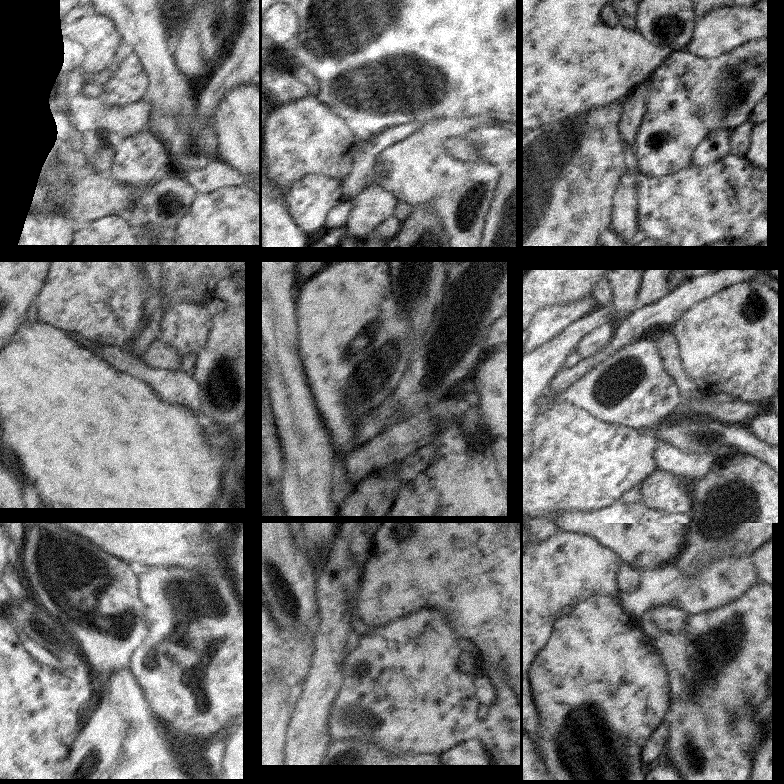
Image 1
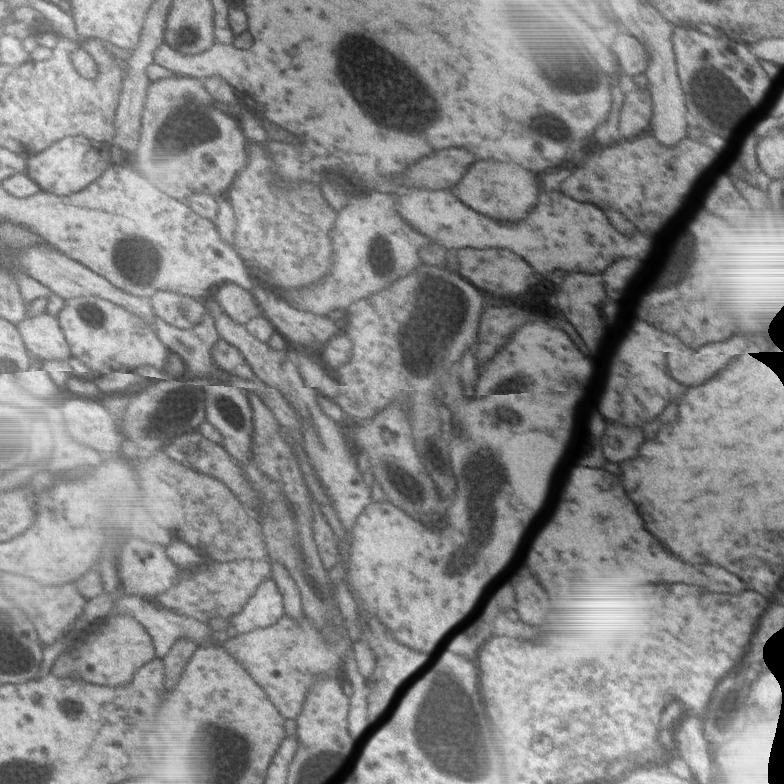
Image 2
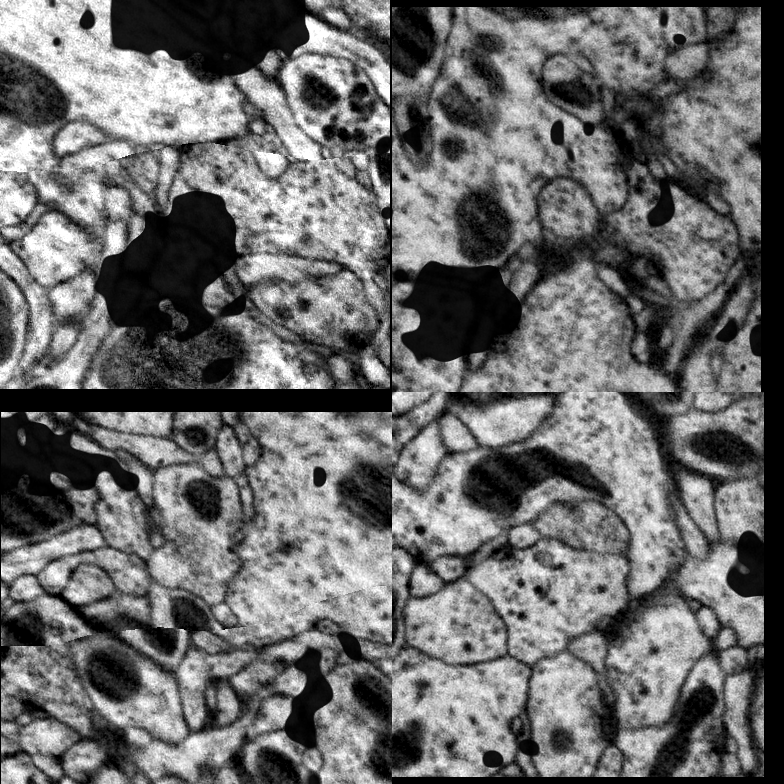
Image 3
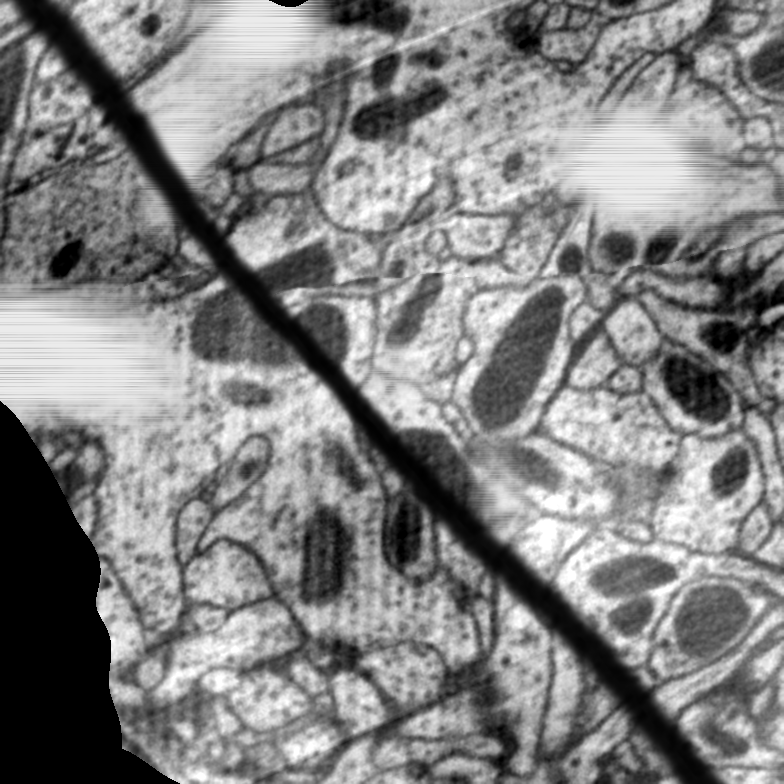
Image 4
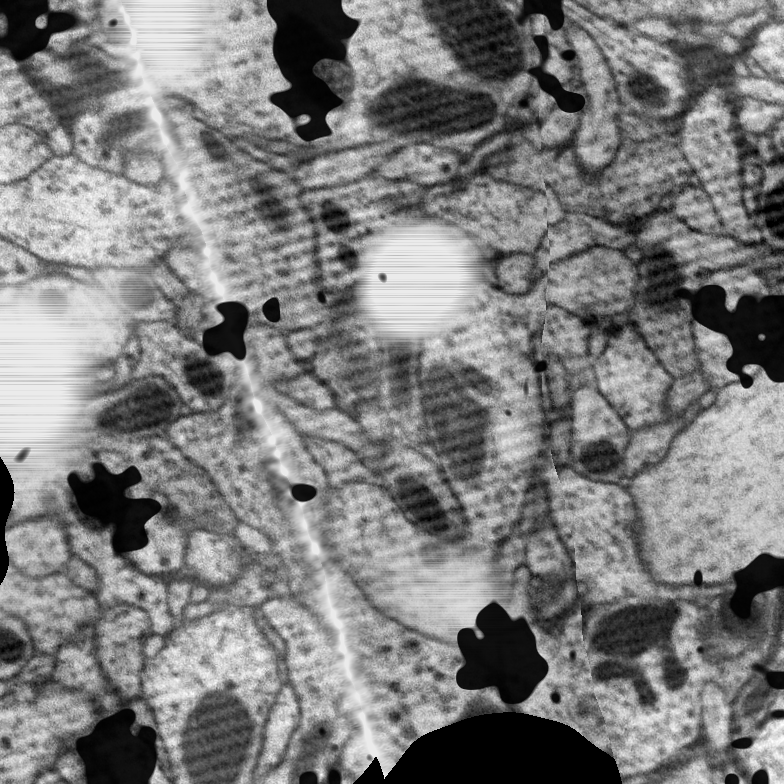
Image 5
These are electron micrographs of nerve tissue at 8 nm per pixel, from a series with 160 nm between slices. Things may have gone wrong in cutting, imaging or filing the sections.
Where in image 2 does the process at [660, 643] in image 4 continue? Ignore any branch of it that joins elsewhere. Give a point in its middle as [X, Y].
[111, 655]

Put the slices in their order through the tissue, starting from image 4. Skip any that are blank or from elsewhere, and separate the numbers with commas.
4, 3, 2, 5, 1

